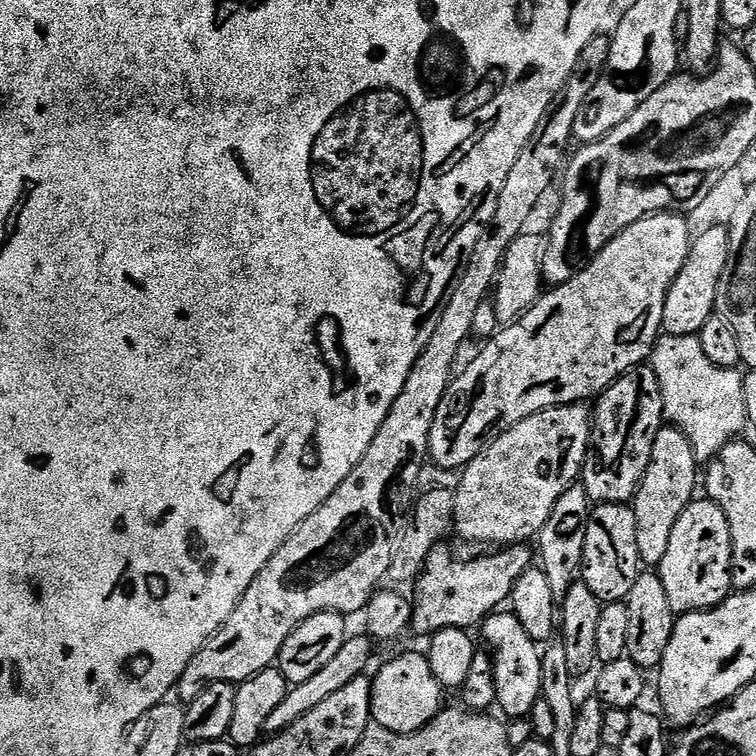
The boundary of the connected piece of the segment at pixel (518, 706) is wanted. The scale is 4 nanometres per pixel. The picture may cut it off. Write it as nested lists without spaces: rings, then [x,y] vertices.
[[[497,610],[482,625],[484,640],[489,644],[492,658],[492,673],[496,687],[497,709],[501,708],[516,722],[531,717],[534,706],[542,699],[542,648],[537,641],[522,630],[522,622],[511,611]]]

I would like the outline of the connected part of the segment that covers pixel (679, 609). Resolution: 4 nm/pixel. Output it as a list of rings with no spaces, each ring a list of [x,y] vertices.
[[[696,498],[682,510],[678,522],[674,522],[658,575],[662,586],[666,586],[666,599],[673,613],[704,612],[728,599],[733,591],[732,535],[726,514],[722,514],[714,501]]]

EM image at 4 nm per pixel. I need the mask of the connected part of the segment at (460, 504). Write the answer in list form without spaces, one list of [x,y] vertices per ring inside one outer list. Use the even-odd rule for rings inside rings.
[[[583,403],[547,408],[503,432],[459,473],[460,485],[454,488],[454,532],[472,544],[492,544],[488,546],[535,541],[550,518],[550,510],[554,510],[554,502],[581,479],[591,438],[592,417]]]

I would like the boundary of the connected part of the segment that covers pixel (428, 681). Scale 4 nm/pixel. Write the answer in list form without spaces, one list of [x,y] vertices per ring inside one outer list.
[[[408,652],[405,656],[396,656],[389,664],[380,668],[372,681],[372,718],[375,724],[391,732],[405,736],[422,730],[442,711],[440,695],[442,689],[434,670],[430,670],[427,655]]]

